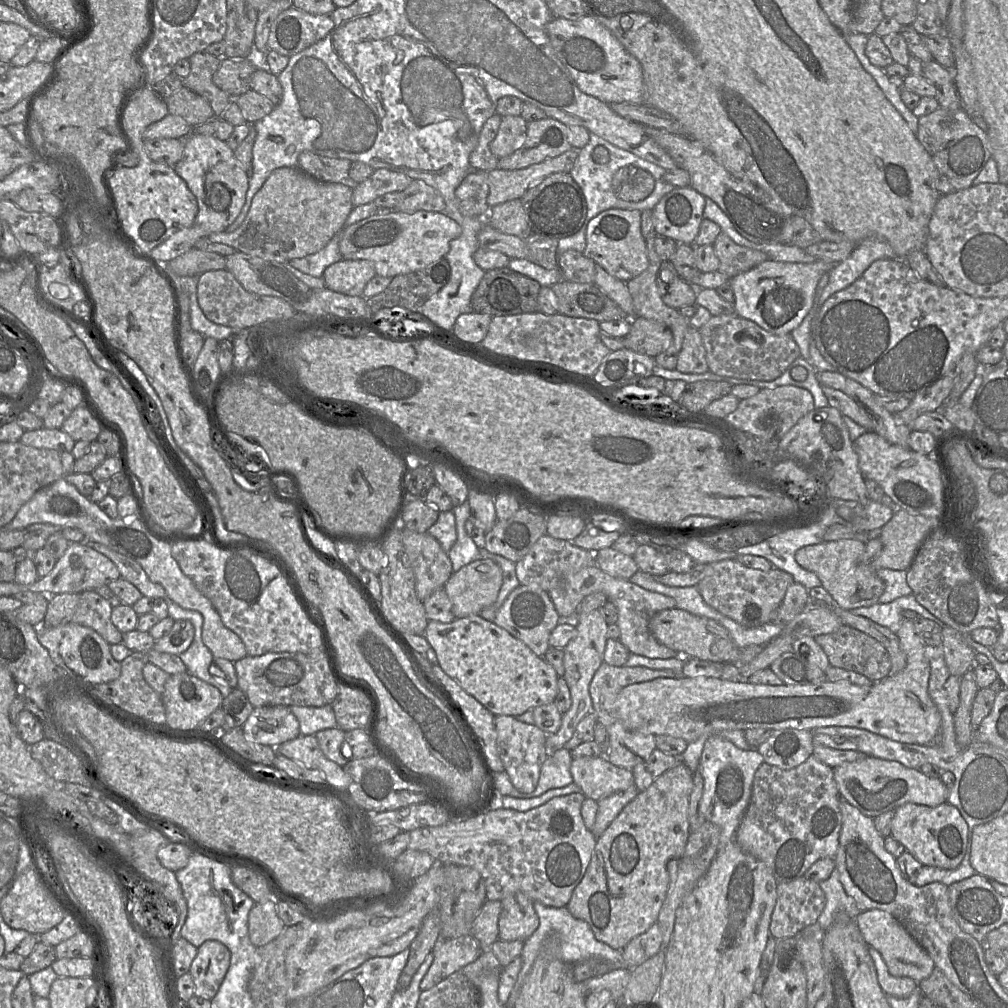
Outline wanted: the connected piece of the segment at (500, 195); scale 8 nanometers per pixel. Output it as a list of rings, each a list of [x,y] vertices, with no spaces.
[[[571,148],[561,155],[546,159],[523,169],[488,171],[489,208],[504,202],[521,199],[525,192],[538,181],[554,173],[570,173],[580,149]]]

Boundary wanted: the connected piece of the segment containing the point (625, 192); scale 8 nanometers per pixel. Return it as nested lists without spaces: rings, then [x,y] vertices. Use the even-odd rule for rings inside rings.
[[[625,166],[615,172],[611,190],[620,200],[638,202],[651,194],[654,184],[649,172],[636,166]]]

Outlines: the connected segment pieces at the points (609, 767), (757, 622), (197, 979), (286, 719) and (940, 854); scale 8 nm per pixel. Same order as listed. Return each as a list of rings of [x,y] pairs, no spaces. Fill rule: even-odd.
[[[605,756],[573,759],[570,772],[584,796],[597,802],[635,785],[630,770],[613,765]]]
[[[725,559],[706,564],[711,564],[711,574],[705,576],[696,585],[702,598],[709,606],[747,628],[759,627],[773,621],[774,612],[781,605],[787,588],[794,582],[793,576],[784,570],[774,567],[768,571],[753,569],[743,565],[737,559]]]
[[[207,940],[198,947],[189,970],[195,985],[195,996],[207,1000],[214,998],[228,971],[230,956],[229,949],[216,940]]]
[[[283,705],[254,708],[242,731],[247,740],[271,747],[300,735],[298,719]]]
[[[947,802],[934,807],[915,803],[899,806],[891,820],[891,836],[923,866],[948,870],[959,866],[969,844],[967,823],[959,810]]]

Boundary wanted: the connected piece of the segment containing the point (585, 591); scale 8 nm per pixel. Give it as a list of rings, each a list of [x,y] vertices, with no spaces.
[[[597,564],[582,568],[573,575],[555,576],[548,589],[559,616],[562,619],[573,620],[575,612],[582,600],[589,594],[600,592],[611,601],[618,610],[617,626],[620,630],[619,640],[632,654],[642,655],[648,658],[671,658],[678,653],[658,642],[649,630],[649,620],[662,610],[676,607],[673,598],[646,590],[627,579],[613,577],[602,571]]]

